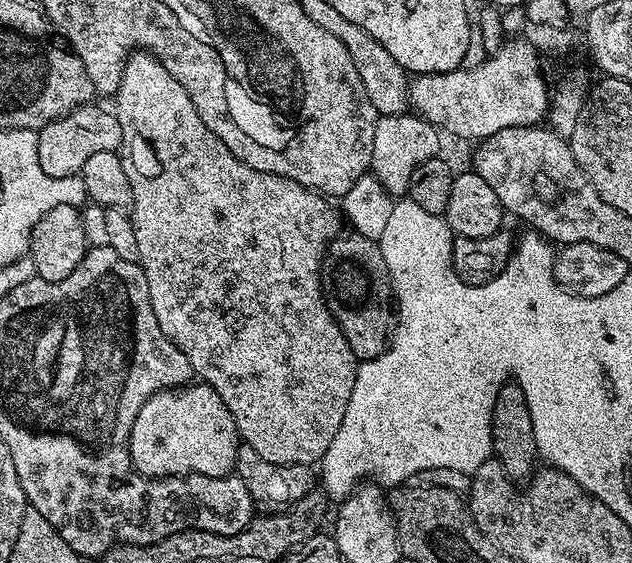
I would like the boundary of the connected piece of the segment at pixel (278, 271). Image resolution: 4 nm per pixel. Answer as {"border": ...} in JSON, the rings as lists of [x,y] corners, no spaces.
{"border":[[[134,52],[130,54],[125,66],[121,70],[121,79],[117,85],[117,93],[115,95],[115,113],[119,120],[119,128],[121,129],[121,163],[123,164],[123,172],[127,172],[127,180],[131,183],[131,217],[133,219],[133,227],[135,228],[135,240],[139,244],[139,256],[137,261],[140,262],[143,272],[147,276],[147,292],[151,296],[151,308],[155,312],[155,320],[159,320],[159,328],[163,328],[166,336],[174,342],[183,352],[183,356],[187,356],[187,360],[191,360],[191,368],[194,375],[204,385],[209,386],[215,392],[219,392],[219,396],[223,400],[223,404],[227,404],[227,412],[231,412],[231,416],[235,420],[235,428],[240,434],[242,443],[251,448],[255,448],[255,452],[259,452],[259,456],[263,456],[263,460],[271,460],[271,464],[310,464],[320,463],[321,457],[327,452],[327,448],[331,448],[331,440],[335,440],[335,432],[339,432],[339,424],[343,424],[343,412],[347,412],[347,400],[351,400],[351,388],[355,388],[355,376],[359,360],[351,352],[351,344],[347,344],[347,336],[343,336],[343,332],[339,328],[339,324],[331,316],[331,312],[325,303],[325,293],[321,291],[321,262],[325,258],[325,249],[329,243],[342,233],[343,230],[343,214],[340,209],[337,210],[332,201],[326,195],[318,194],[315,190],[308,190],[303,184],[299,184],[290,178],[284,178],[278,174],[268,174],[267,172],[259,172],[255,168],[251,168],[247,164],[240,162],[236,156],[228,150],[223,144],[223,140],[219,140],[219,136],[215,136],[215,132],[211,132],[211,128],[207,128],[207,124],[203,124],[203,120],[199,116],[199,112],[195,108],[195,104],[191,104],[191,96],[187,96],[187,88],[183,88],[183,84],[179,84],[179,80],[175,80],[175,76],[171,76],[171,72],[167,72],[167,68],[163,68],[160,60],[154,54],[146,54],[144,52]]]}

